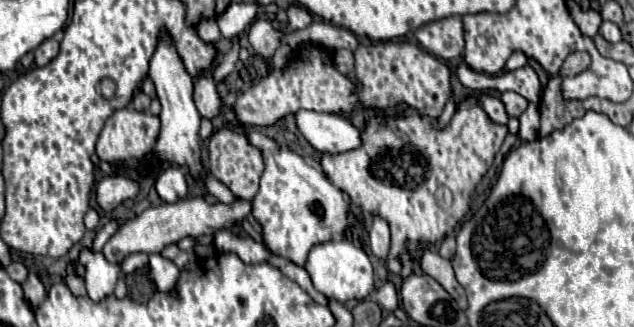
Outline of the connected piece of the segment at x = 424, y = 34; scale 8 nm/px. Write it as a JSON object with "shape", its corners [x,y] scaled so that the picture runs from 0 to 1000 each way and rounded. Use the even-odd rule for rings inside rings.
{"shape":[[[726,52],[675,70],[653,107],[675,162],[694,180],[719,180],[732,162],[732,76]]]}

